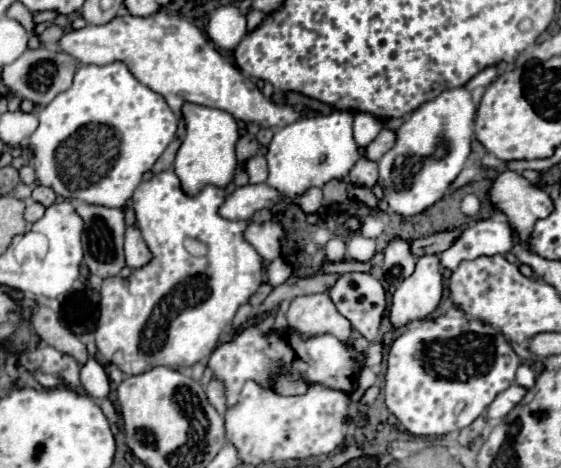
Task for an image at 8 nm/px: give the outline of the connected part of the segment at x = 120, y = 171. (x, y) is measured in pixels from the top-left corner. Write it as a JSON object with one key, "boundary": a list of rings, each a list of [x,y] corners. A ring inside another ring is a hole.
{"boundary":[[[122,62],[106,66],[80,66],[74,84],[58,94],[48,106],[38,112],[38,128],[28,138],[32,150],[32,164],[38,184],[52,188],[58,196],[122,208],[142,182],[142,174],[154,166],[166,146],[174,140],[178,118],[170,110],[164,96],[140,84]]]}

